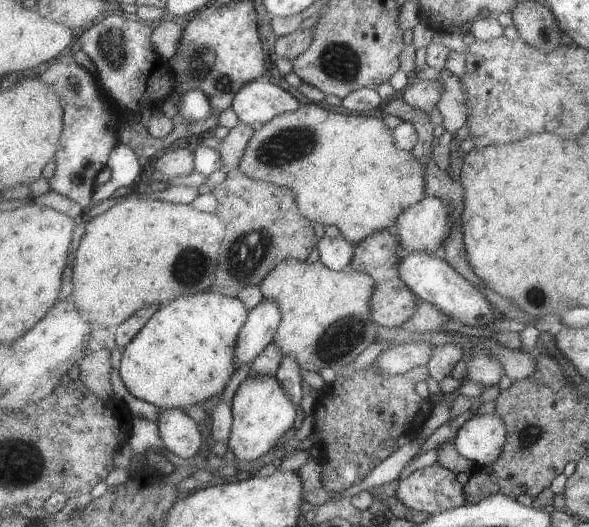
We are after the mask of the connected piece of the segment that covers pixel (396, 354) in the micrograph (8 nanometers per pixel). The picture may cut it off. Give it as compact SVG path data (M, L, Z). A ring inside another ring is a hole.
M428 342L395 345L375 361L375 370L385 376L403 375L412 368L429 364L436 346Z

